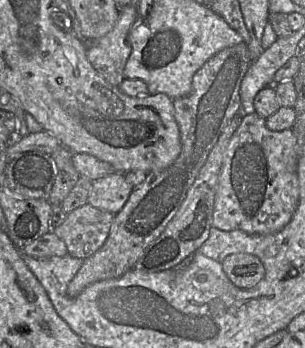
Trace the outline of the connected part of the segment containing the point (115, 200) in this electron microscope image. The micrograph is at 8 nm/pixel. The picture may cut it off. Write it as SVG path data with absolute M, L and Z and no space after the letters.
M115 172L92 181L87 203L100 210L117 214L126 204L133 191L125 174Z

